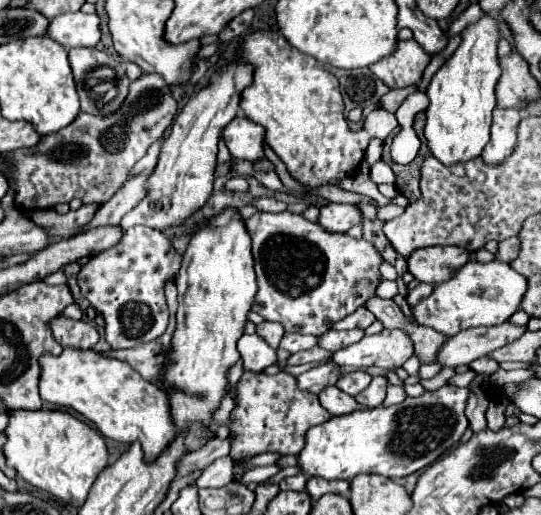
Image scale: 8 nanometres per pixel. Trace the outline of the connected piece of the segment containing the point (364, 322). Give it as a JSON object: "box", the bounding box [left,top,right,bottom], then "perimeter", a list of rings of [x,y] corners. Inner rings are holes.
{"box":[332,306,376,330],"perimeter":[[[362,306],[362,308],[358,308],[354,314],[346,316],[346,318],[340,320],[340,322],[336,322],[332,328],[334,328],[334,330],[354,330],[354,328],[366,330],[374,320],[376,320],[376,318],[372,316],[372,312]]]}

